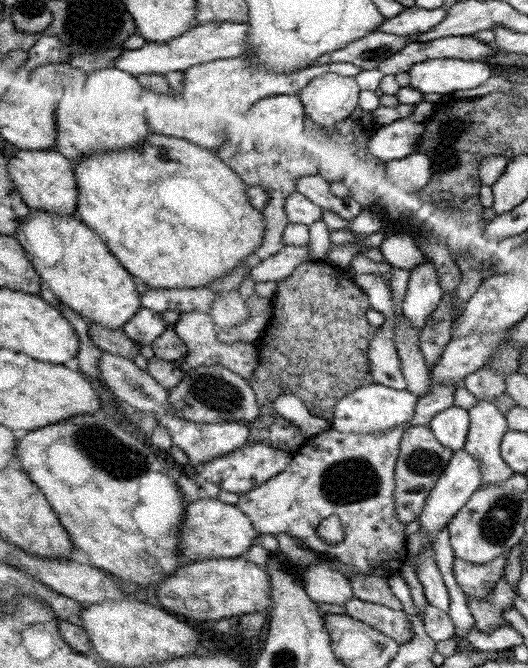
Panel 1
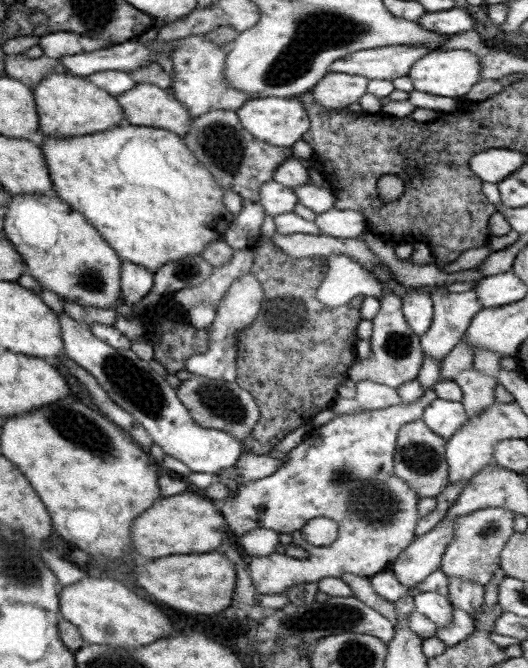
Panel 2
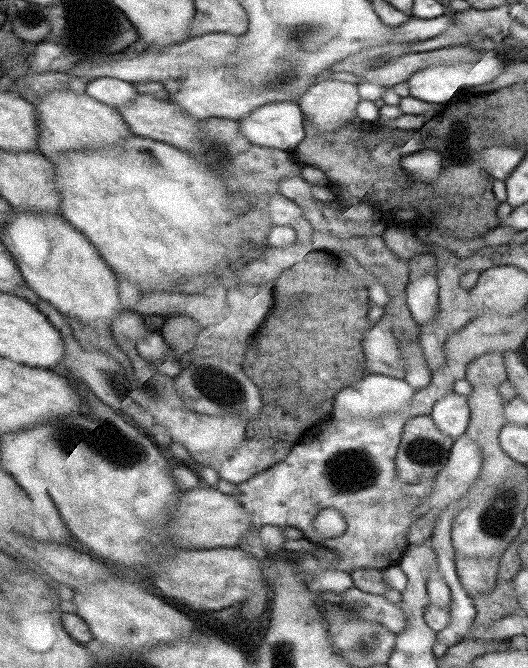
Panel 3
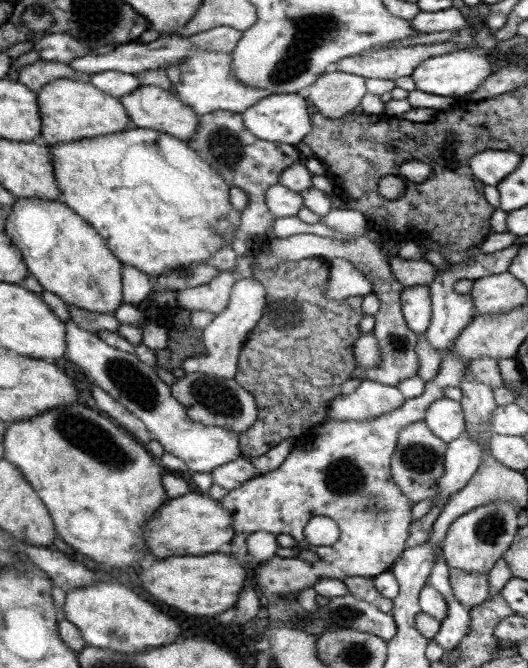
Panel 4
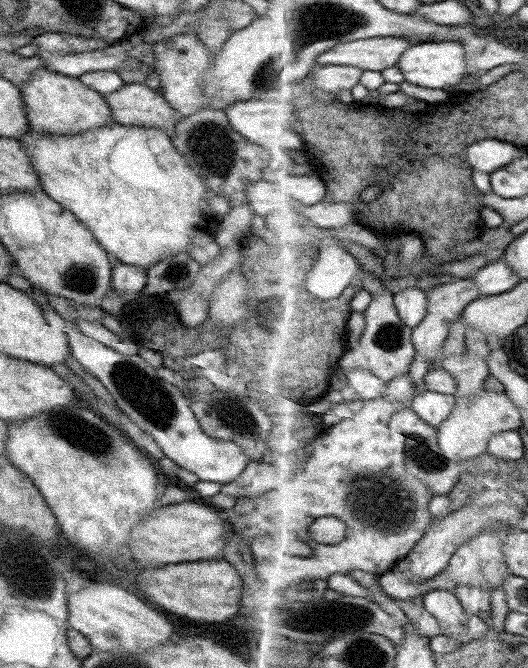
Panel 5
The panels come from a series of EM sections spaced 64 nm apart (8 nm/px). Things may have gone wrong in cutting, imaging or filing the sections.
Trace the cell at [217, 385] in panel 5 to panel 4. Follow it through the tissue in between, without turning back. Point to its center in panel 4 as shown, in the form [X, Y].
[222, 339]

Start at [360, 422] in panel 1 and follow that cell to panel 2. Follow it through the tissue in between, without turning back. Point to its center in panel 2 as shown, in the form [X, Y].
[370, 396]

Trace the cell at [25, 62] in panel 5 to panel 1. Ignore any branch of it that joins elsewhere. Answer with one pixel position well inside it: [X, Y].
[44, 80]

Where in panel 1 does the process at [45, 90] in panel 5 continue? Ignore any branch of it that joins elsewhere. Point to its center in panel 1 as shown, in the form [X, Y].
[86, 122]

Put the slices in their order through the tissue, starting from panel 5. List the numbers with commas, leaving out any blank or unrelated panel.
5, 2, 4, 3, 1

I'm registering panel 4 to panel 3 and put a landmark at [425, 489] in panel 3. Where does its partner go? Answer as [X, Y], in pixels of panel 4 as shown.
[418, 496]

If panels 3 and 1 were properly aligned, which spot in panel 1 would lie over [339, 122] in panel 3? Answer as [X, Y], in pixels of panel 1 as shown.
[339, 113]

